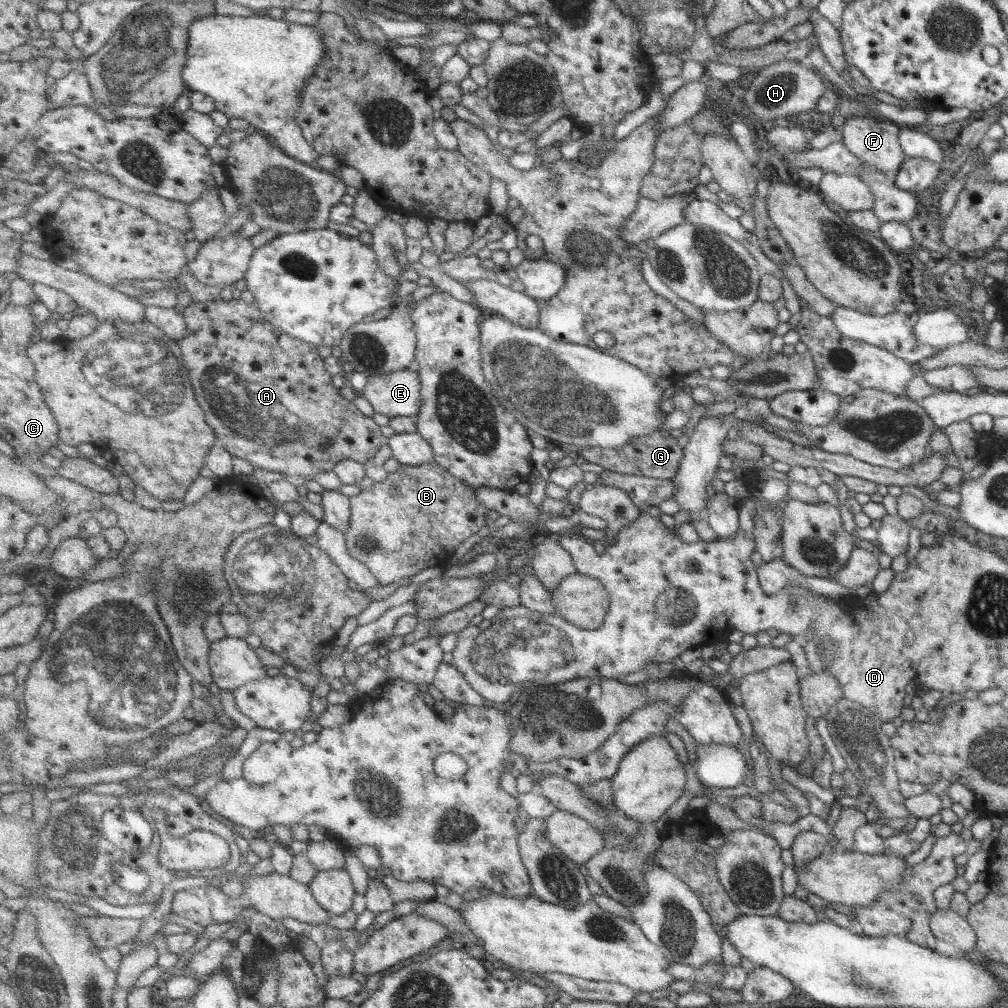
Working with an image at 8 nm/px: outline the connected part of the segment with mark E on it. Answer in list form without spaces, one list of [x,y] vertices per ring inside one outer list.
[[[410,369],[399,370],[396,373],[386,373],[371,377],[366,391],[361,394],[368,402],[372,403],[377,412],[381,412],[390,419],[398,416],[418,417],[422,410],[422,387],[423,380],[418,371]]]

